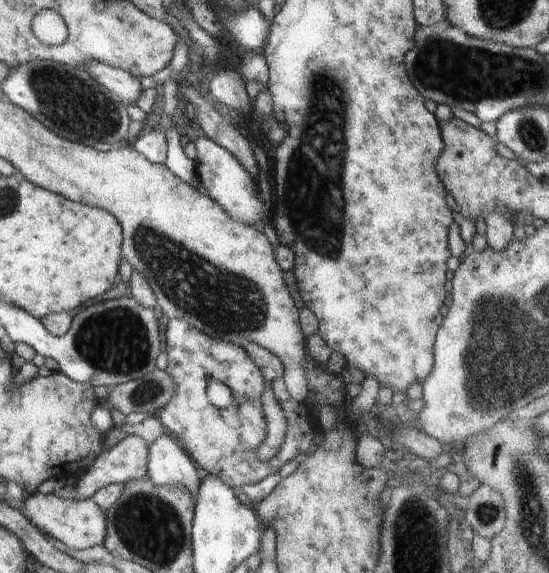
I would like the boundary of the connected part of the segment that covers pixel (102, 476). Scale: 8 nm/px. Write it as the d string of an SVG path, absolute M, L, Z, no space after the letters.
M126 435L124 439L114 445L110 451L103 450L96 460L88 469L81 474L78 478L78 485L69 491L64 490L60 492L65 497L85 499L92 498L92 495L98 491L101 487L110 484L126 484L127 482L134 481L134 479L142 479L142 477L147 477L148 468L146 467L148 463L148 444L138 437L138 435Z

